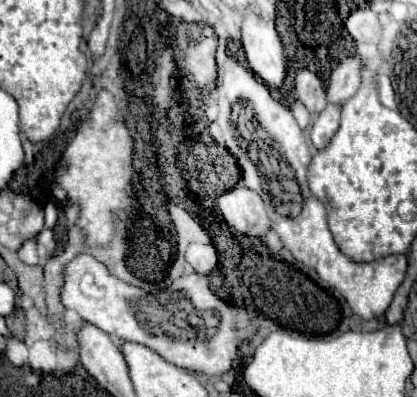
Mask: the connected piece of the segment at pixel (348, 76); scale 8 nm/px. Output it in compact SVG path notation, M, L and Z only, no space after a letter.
M347 57L331 73L327 101L341 107L347 99L351 99L357 93L359 85L361 85L361 63L357 57Z

